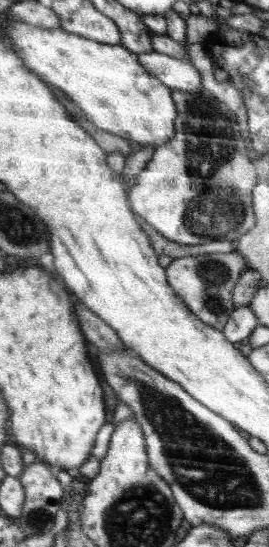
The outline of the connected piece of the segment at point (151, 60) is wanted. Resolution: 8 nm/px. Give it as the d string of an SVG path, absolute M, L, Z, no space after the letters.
M156 51L140 53L138 56L139 62L168 88L194 92L203 87L202 76L191 62Z

